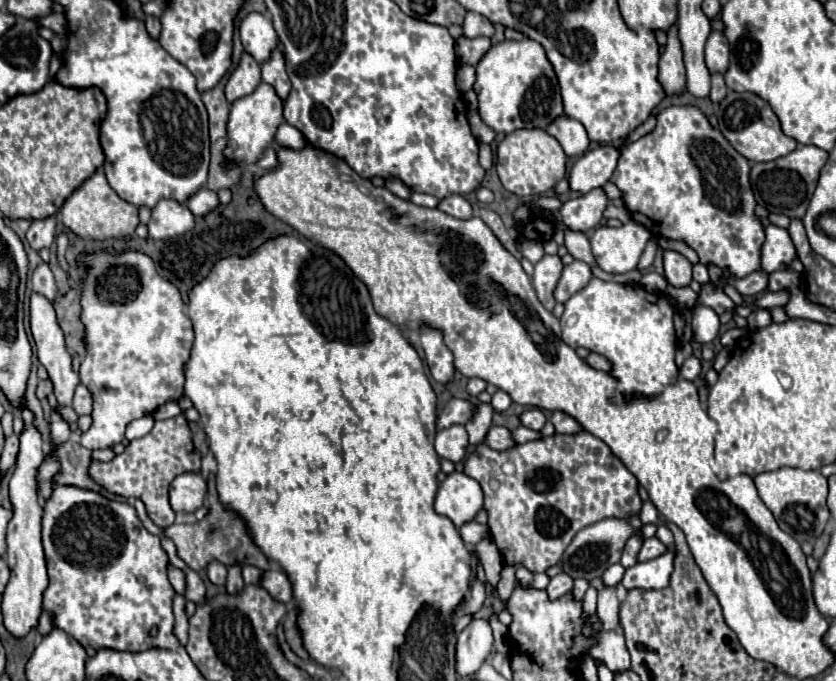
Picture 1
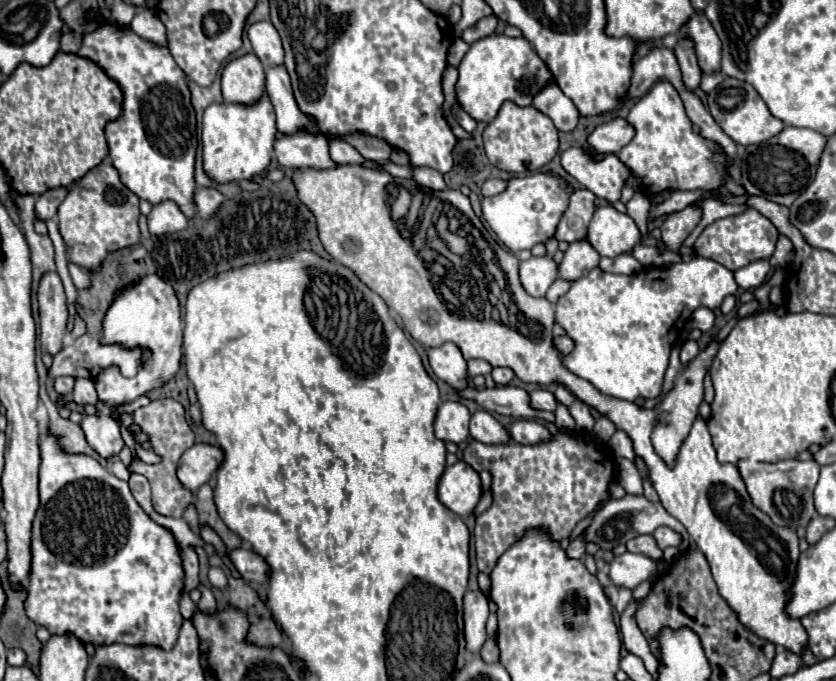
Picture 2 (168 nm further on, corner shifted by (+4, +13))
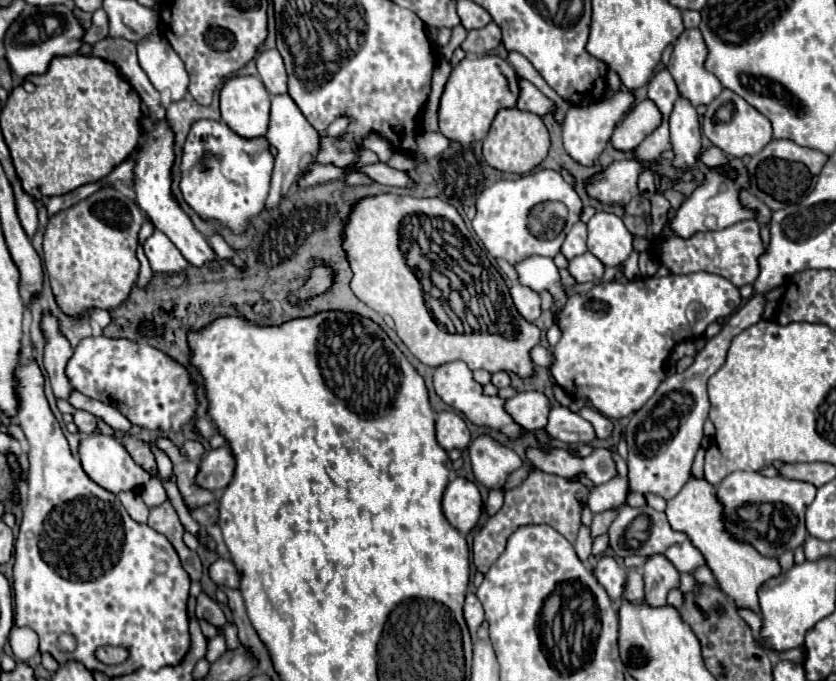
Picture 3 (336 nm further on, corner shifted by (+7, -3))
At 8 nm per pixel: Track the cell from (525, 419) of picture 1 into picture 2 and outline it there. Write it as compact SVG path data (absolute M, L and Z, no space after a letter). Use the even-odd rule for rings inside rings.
M540 388L540 390L532 392L532 394L530 394L530 398L532 398L532 406L534 406L534 408L550 410L550 412L554 412L554 410L558 408L558 400L554 398L554 394L552 394L550 390Z

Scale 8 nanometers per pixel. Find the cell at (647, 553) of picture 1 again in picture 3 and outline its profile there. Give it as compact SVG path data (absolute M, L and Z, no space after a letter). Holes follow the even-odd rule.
M685 540L683 544L669 546L669 548L665 550L665 558L667 558L679 572L691 572L693 568L705 564L703 554L701 554L689 540Z

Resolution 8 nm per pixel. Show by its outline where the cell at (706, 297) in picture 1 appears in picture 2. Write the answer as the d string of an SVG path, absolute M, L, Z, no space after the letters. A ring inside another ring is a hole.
M694 256L690 262L670 264L668 268L644 268L638 274L608 274L594 268L588 276L576 280L572 288L556 302L556 322L574 340L574 350L562 358L564 366L578 378L588 380L598 392L634 402L636 398L658 398L664 384L664 372L668 368L668 356L672 344L678 340L686 322L698 306L718 308L728 294L736 294L738 284L734 272L722 264Z

